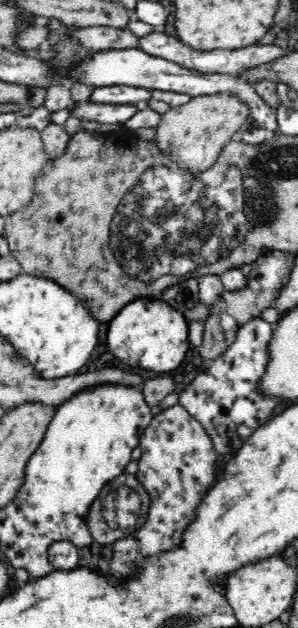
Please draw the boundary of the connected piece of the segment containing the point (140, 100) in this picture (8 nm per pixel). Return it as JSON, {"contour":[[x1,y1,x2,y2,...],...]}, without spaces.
{"contour":[[123,84,95,86,85,102,109,104,143,104,151,99,150,90]]}

